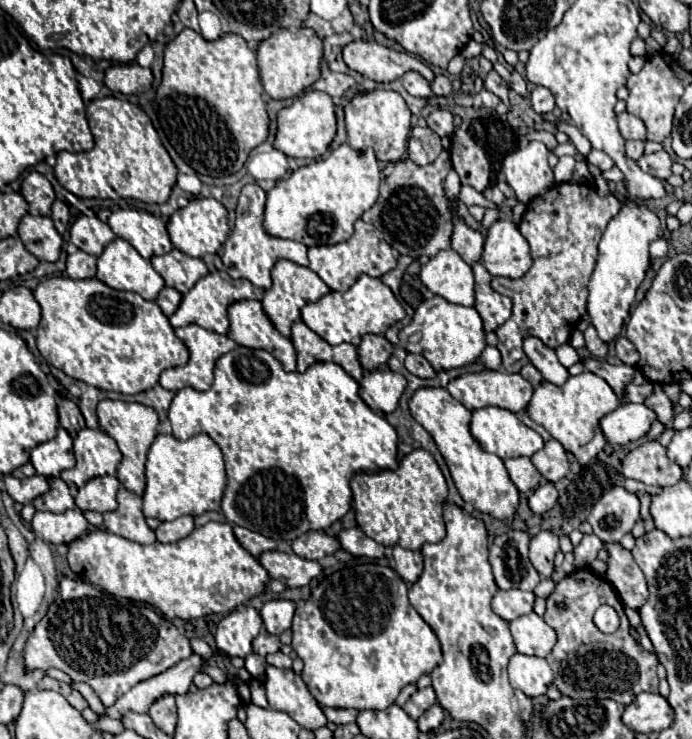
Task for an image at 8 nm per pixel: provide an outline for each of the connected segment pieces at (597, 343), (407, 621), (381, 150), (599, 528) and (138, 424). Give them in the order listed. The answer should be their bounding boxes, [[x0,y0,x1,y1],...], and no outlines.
[[585,324,607,358],[293,564,443,710],[345,90,411,162],[587,486,639,542],[97,400,159,496]]

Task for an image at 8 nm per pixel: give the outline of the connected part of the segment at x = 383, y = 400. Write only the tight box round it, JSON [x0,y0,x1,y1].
[359,368,405,414]

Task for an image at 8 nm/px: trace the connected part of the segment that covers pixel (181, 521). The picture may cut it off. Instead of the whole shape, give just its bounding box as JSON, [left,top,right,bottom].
[155,516,193,542]

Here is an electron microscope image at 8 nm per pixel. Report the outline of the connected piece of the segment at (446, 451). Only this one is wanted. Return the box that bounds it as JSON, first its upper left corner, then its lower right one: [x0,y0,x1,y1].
[409,387,519,520]

